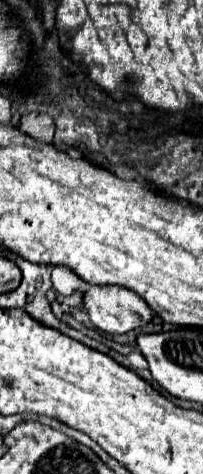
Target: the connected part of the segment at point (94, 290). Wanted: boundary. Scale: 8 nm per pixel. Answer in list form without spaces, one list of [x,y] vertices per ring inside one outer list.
[[[91,286],[83,294],[83,308],[91,322],[109,334],[125,334],[147,324],[153,316],[145,300],[123,286]]]

